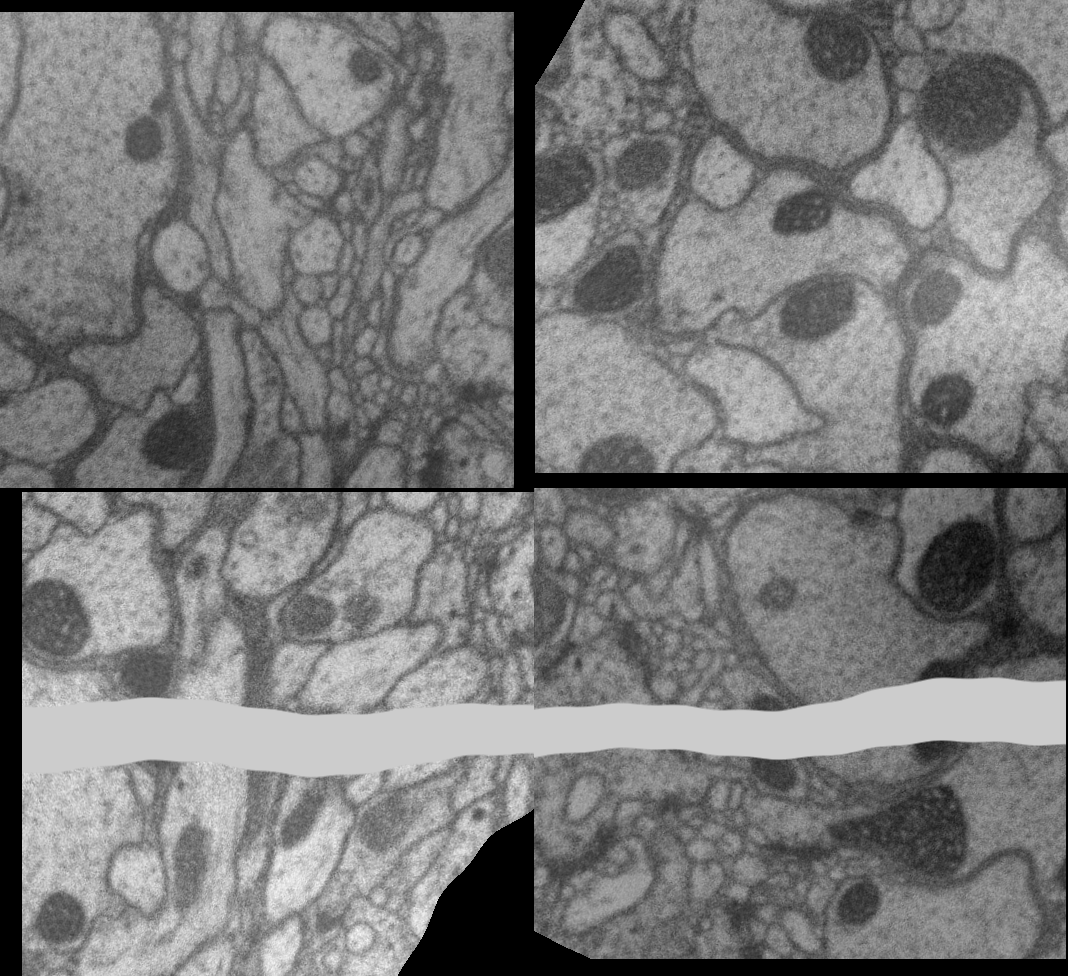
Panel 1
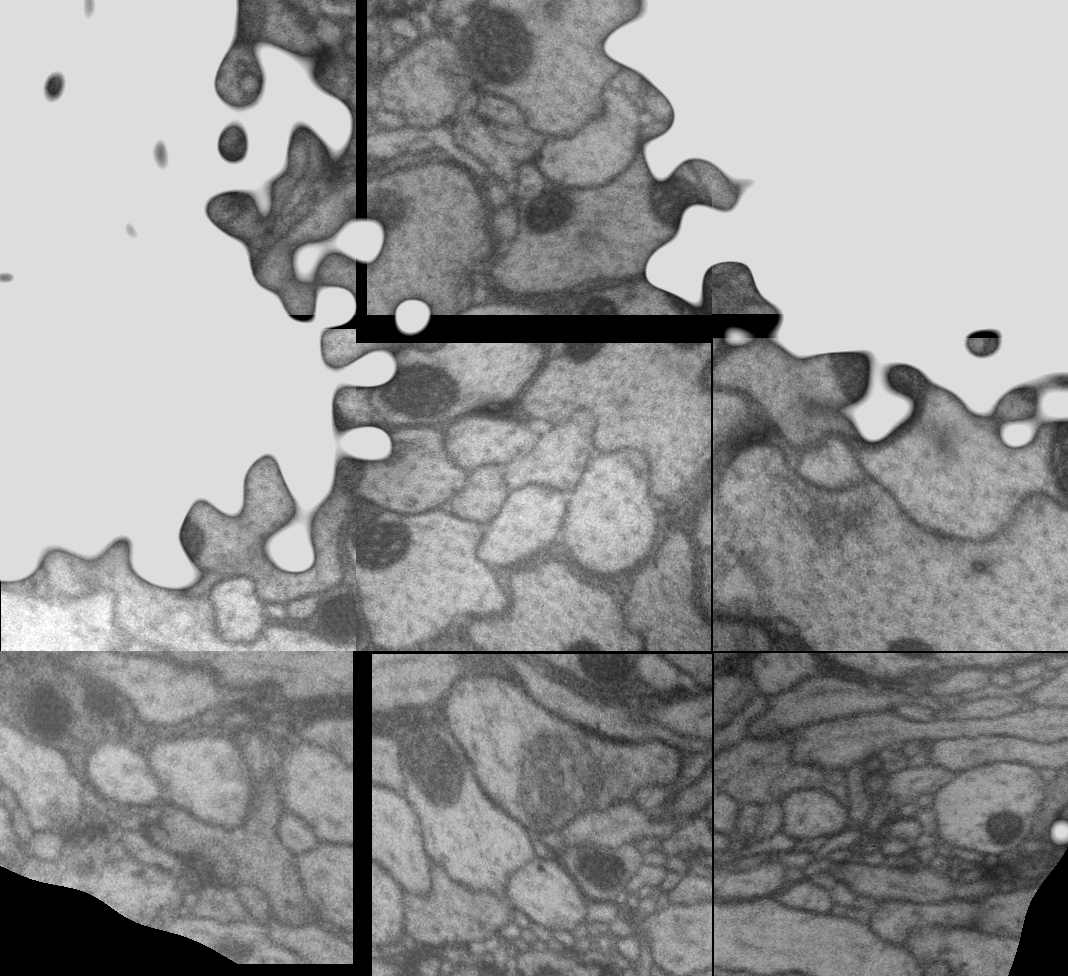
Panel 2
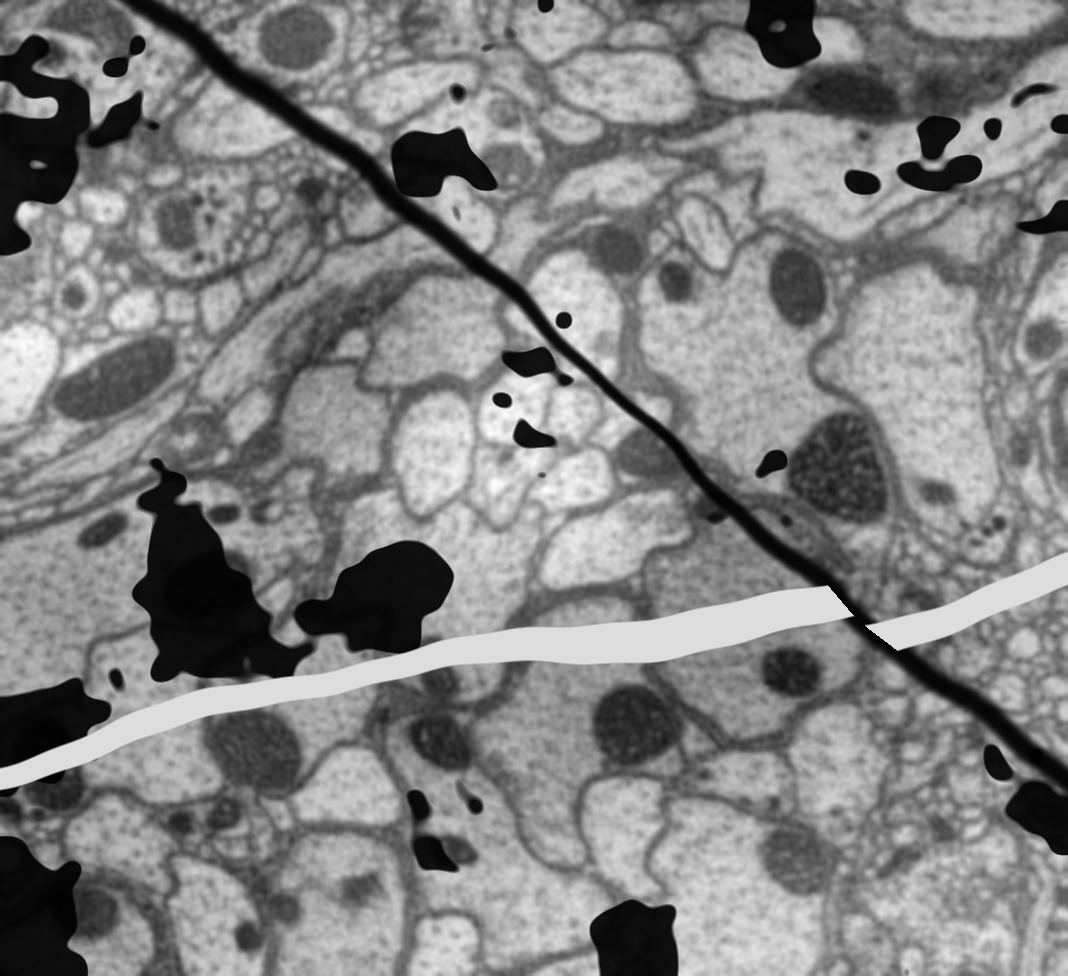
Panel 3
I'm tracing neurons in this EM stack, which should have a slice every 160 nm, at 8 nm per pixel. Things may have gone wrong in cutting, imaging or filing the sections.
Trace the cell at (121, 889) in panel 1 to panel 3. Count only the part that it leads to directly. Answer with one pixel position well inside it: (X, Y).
(703, 231)

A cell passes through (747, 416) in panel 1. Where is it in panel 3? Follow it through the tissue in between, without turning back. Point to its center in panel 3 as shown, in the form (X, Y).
(621, 814)

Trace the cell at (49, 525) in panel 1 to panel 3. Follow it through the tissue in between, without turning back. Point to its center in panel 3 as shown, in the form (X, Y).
(573, 414)

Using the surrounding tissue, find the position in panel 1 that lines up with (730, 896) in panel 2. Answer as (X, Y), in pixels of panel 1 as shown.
(381, 307)

